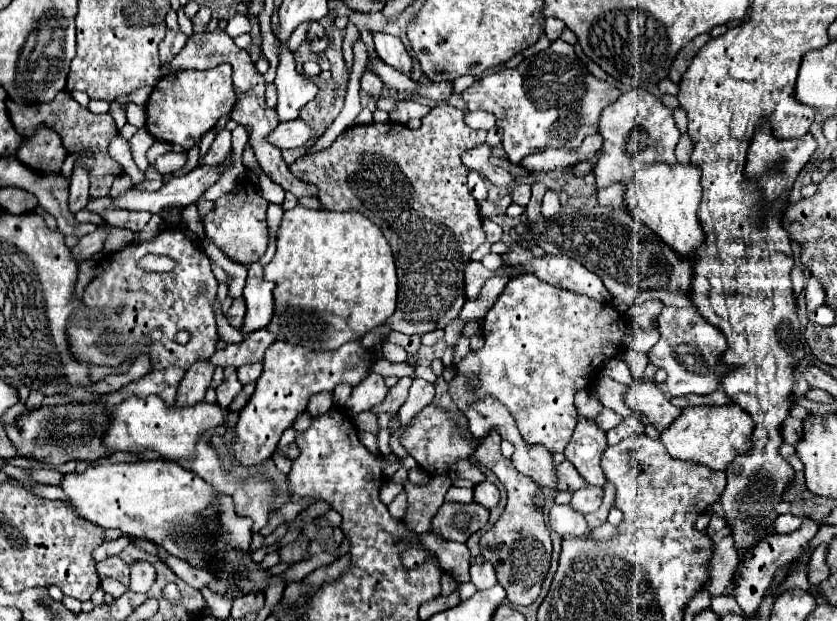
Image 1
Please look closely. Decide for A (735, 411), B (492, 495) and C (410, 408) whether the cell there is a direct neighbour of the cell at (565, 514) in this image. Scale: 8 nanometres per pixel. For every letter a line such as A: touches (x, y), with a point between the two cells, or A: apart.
A: apart
B: apart
C: apart

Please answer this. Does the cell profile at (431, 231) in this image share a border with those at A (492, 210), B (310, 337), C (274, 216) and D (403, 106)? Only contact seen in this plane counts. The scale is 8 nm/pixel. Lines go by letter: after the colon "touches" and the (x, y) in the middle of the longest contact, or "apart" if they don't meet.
A: touches (478, 210)
B: touches (388, 244)
C: apart
D: touches (397, 122)

